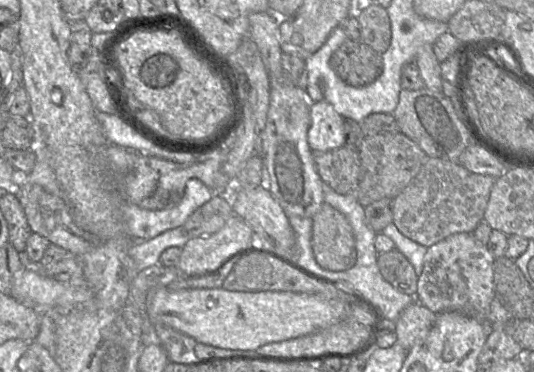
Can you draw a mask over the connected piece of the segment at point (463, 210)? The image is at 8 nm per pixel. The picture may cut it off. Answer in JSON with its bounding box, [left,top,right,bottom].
[393,157,495,248]

